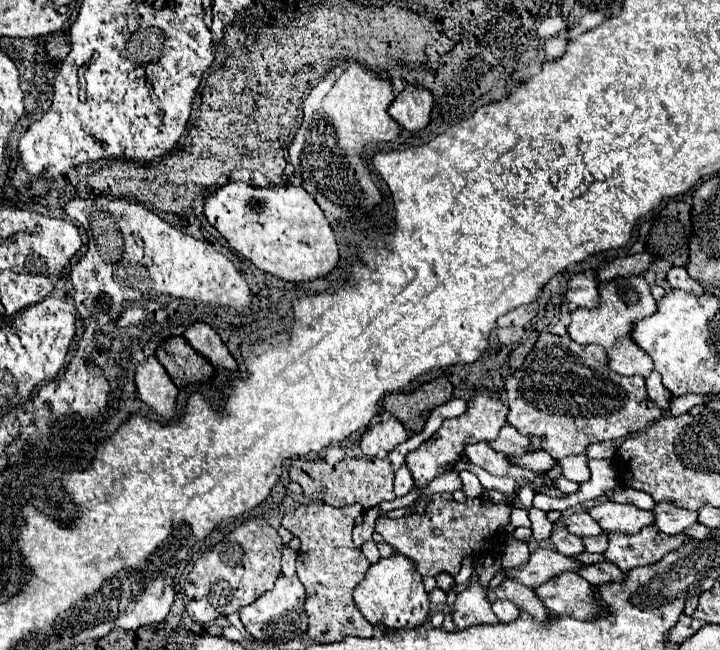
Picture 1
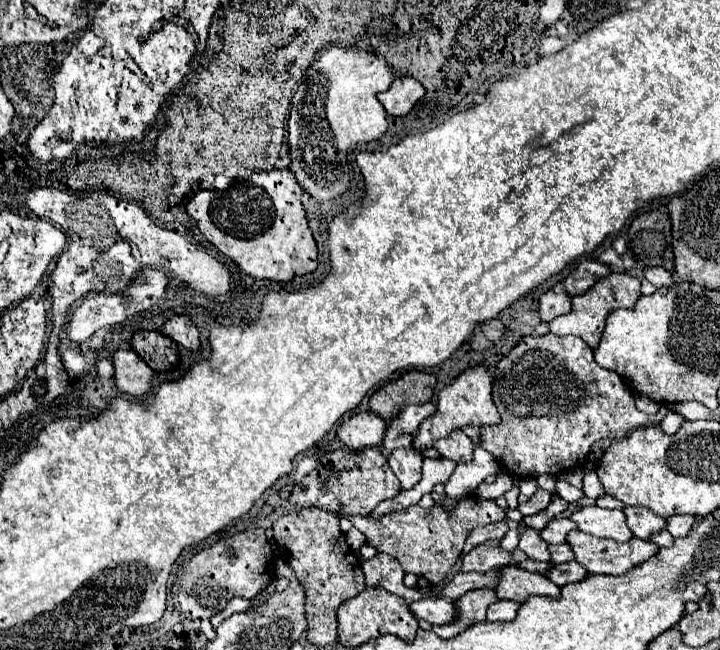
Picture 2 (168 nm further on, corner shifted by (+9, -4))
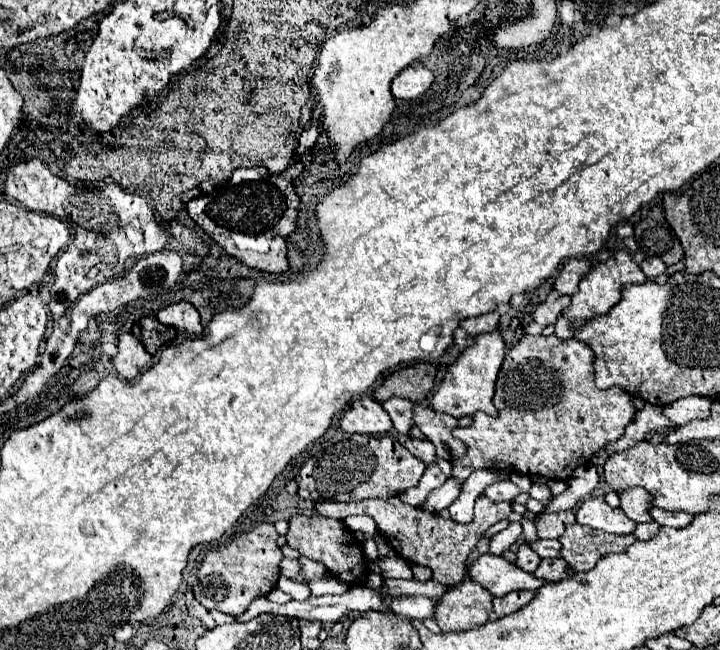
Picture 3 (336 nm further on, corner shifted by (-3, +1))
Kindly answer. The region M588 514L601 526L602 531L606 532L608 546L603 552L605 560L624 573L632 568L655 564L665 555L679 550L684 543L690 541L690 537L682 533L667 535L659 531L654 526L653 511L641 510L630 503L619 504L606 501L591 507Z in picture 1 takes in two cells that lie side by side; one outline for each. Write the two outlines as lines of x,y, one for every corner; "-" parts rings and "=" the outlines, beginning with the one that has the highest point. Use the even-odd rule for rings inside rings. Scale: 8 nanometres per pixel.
606,501
591,507
588,514
606,533
637,534
645,526
654,525
653,511
641,510
630,503
=
654,525
645,526
637,534
609,532
606,536
608,546
603,556
624,573
632,568
655,564
690,541
690,537
685,534
667,535

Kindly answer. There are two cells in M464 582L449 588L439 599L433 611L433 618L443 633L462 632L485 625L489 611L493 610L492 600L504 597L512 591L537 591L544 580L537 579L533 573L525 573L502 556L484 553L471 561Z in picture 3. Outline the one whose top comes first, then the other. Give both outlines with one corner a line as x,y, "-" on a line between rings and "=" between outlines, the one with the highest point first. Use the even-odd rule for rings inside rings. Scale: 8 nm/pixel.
484,553
471,563
467,569
467,578
484,587
494,597
504,597
512,591
537,591
544,583
544,580
518,569
499,554
=
465,578
436,600
433,618
443,633
475,629
486,624
494,598
484,587

